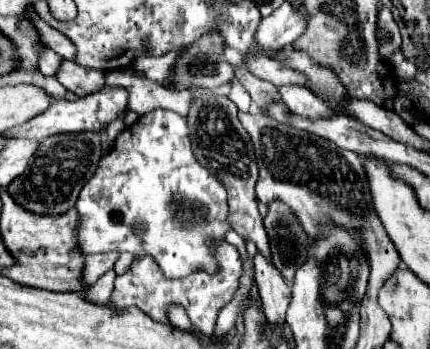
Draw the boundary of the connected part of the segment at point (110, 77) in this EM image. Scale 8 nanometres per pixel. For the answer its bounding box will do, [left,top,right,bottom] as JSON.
[105,68,193,116]

